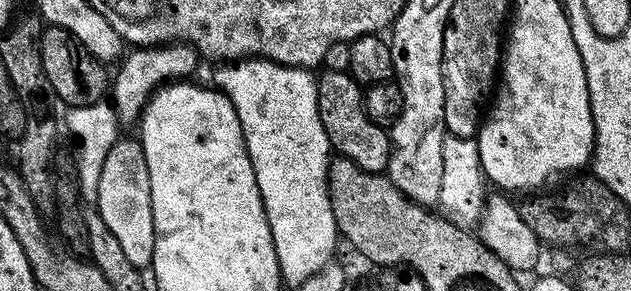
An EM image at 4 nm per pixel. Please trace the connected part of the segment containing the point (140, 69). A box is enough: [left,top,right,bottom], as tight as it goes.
[110,43,198,126]

